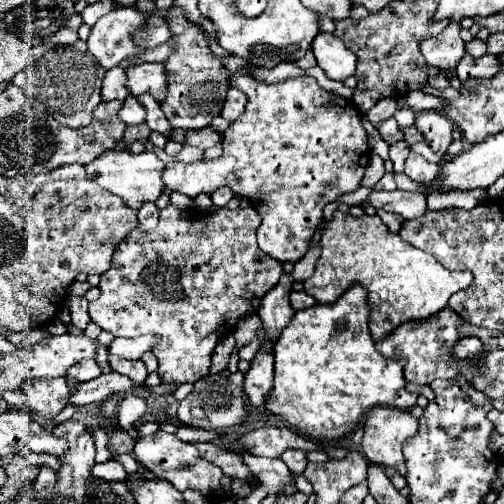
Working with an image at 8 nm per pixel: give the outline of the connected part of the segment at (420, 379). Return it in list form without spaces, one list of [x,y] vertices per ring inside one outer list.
[[[450,307],[438,311],[434,317],[422,319],[422,321],[406,321],[402,323],[394,333],[390,333],[388,337],[375,344],[378,352],[388,358],[404,357],[406,365],[404,365],[404,379],[408,383],[430,383],[432,379],[444,379],[444,363],[448,361],[448,353],[452,349],[452,345],[462,337],[462,329],[464,329],[466,321],[462,321],[462,317],[458,317],[458,313],[454,313]]]

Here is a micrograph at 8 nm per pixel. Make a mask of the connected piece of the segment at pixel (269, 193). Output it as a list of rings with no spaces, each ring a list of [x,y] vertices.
[[[246,71],[232,75],[230,85],[240,89],[246,97],[246,111],[230,123],[222,133],[222,157],[214,161],[196,163],[168,163],[162,171],[164,185],[170,191],[178,191],[186,197],[200,193],[212,195],[220,187],[230,187],[234,195],[250,199],[250,205],[260,213],[262,225],[258,227],[258,247],[278,261],[300,261],[308,251],[308,241],[314,231],[322,225],[322,209],[336,201],[340,195],[356,191],[364,177],[364,169],[370,161],[368,135],[362,127],[362,113],[352,105],[350,99],[342,99],[334,93],[324,91],[312,77],[286,79],[274,85],[252,79]]]

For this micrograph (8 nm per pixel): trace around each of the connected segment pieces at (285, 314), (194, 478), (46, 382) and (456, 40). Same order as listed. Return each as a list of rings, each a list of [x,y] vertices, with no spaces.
[[[282,275],[278,285],[270,289],[270,293],[266,293],[266,297],[262,299],[258,315],[264,323],[264,333],[266,333],[264,343],[278,339],[282,329],[292,321],[294,309],[288,303],[290,291],[292,291],[292,277]]]
[[[164,431],[138,437],[136,445],[134,445],[134,459],[138,459],[144,465],[144,469],[154,473],[156,477],[168,479],[176,489],[180,489],[180,491],[186,491],[188,487],[198,489],[206,497],[216,495],[218,483],[222,479],[222,469],[204,461],[192,443],[184,443],[176,435],[164,433]]]
[[[64,377],[56,379],[28,379],[22,385],[22,391],[28,397],[30,409],[38,417],[52,419],[56,417],[68,403],[70,389]]]
[[[450,23],[440,35],[424,39],[420,51],[428,65],[440,69],[440,73],[454,73],[458,61],[464,55],[464,41],[460,39],[460,25]]]

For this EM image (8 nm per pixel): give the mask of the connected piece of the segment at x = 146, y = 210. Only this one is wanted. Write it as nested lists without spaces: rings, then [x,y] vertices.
[[[146,203],[146,205],[142,205],[140,209],[138,209],[138,227],[142,229],[142,231],[148,231],[148,229],[152,229],[152,227],[156,227],[158,225],[158,207],[154,205],[154,203]]]

